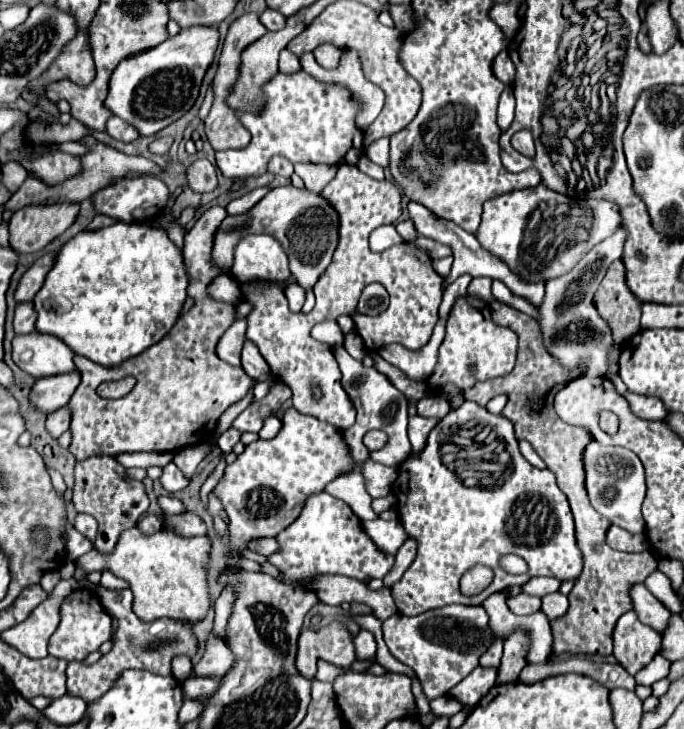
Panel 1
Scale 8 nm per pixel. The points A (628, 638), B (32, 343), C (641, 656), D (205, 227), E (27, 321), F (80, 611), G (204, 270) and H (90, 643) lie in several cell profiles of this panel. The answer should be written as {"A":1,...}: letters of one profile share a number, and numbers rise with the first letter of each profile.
{"A":1,"B":2,"C":1,"D":3,"E":4,"F":5,"G":3,"H":5}

